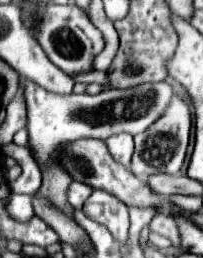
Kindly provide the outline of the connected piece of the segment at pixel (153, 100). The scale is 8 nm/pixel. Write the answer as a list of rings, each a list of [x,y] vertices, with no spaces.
[[[19,76],[19,86],[27,98],[27,130],[29,130],[29,146],[33,158],[39,166],[49,166],[51,152],[63,140],[79,140],[79,138],[99,138],[105,140],[119,132],[139,134],[147,130],[163,112],[163,106],[169,104],[173,88],[169,82],[157,84],[139,84],[137,88],[127,90],[103,90],[95,96],[91,94],[55,94],[45,92],[39,84],[25,80]]]

